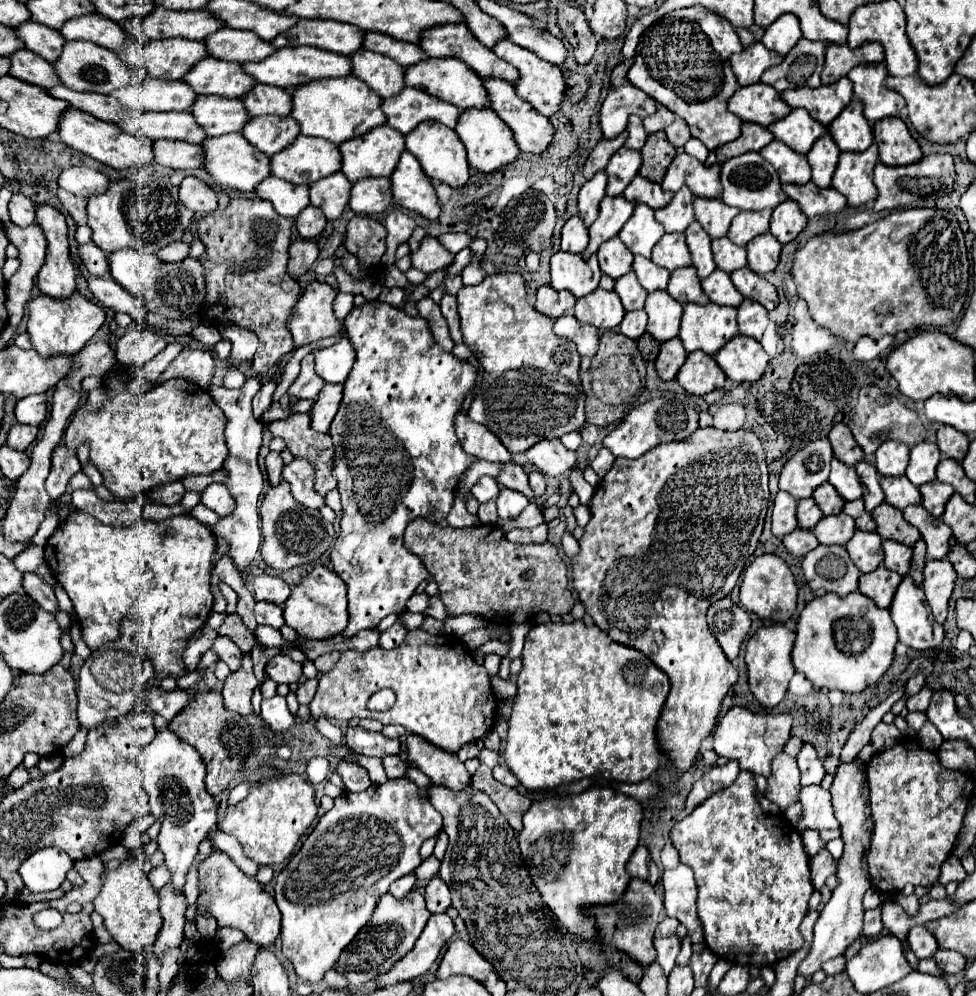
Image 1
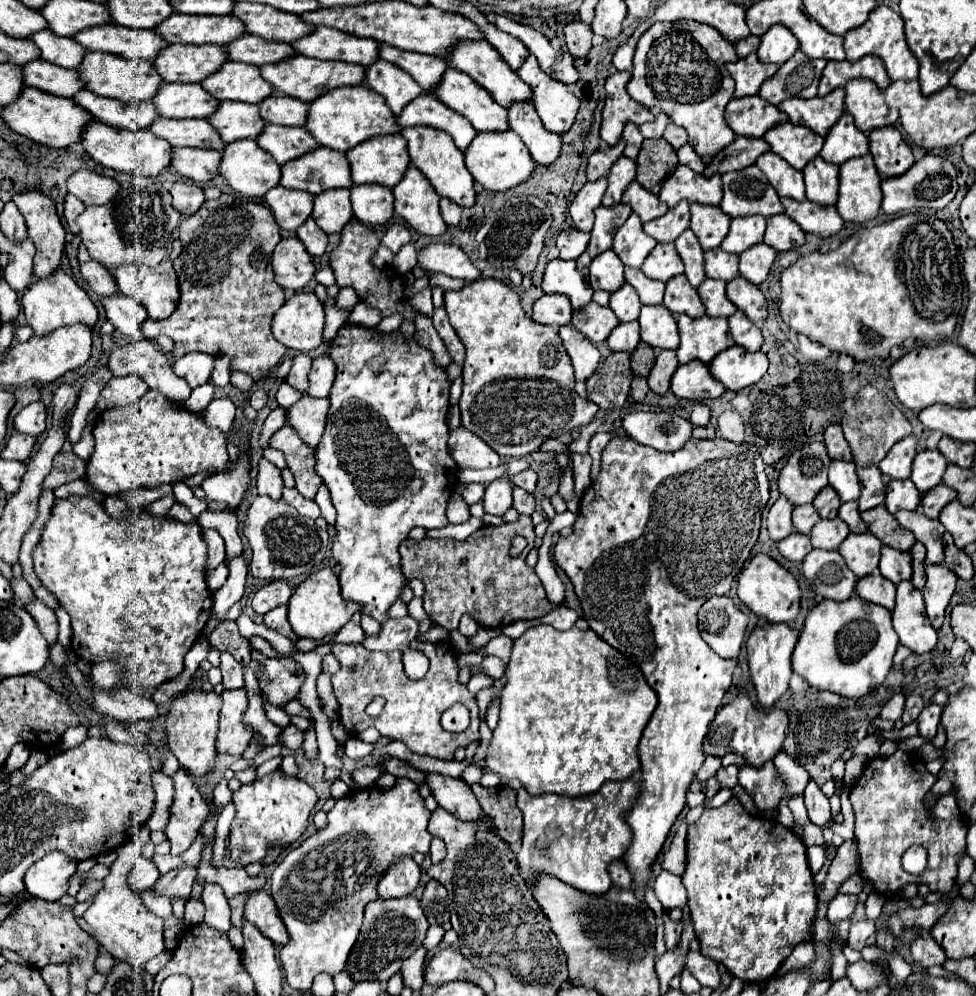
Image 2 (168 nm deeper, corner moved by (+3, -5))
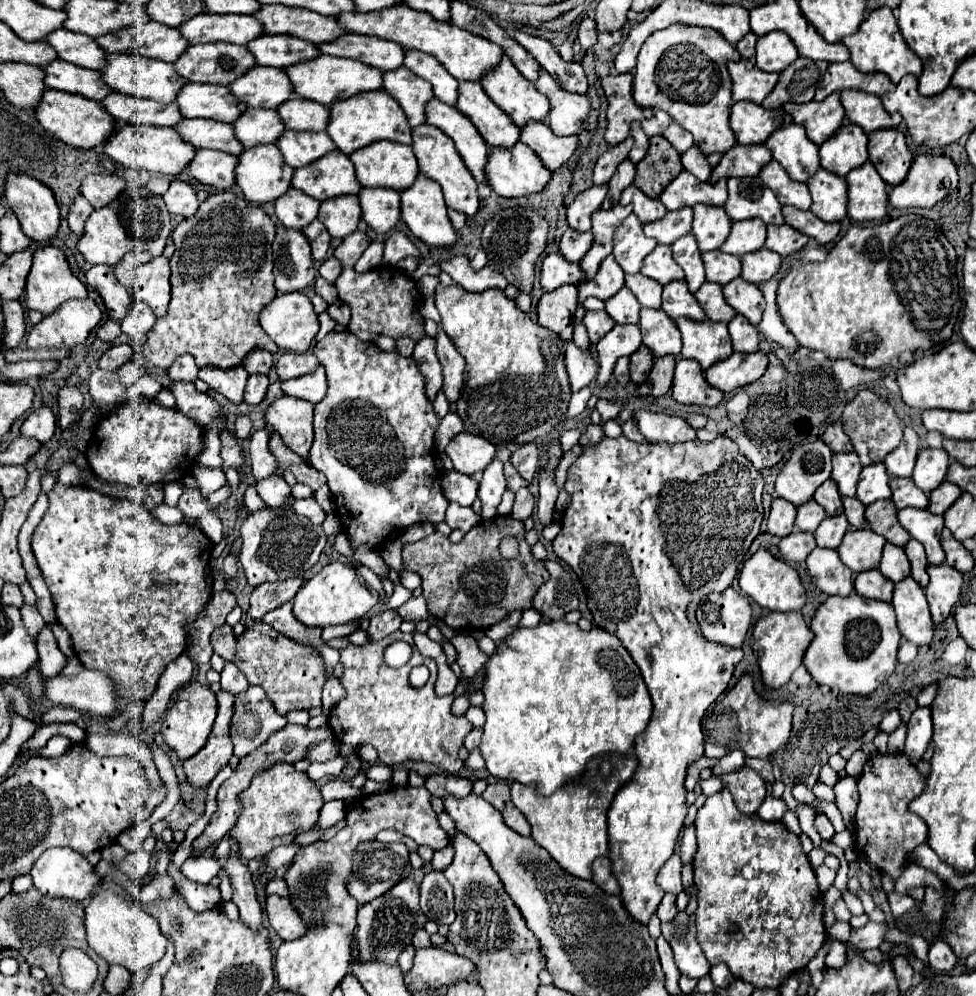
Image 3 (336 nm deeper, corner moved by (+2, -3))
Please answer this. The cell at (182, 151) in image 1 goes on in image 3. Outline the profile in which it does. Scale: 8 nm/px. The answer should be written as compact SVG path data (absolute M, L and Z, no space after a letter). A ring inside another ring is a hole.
M196 151L188 171L202 185L214 185L216 189L230 189L234 185L234 167L238 159L224 151Z

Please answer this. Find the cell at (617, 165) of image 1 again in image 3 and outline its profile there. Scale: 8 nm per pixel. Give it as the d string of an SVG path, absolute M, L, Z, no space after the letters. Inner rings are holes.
M626 159L626 161L622 161L622 163L618 165L614 177L612 177L610 183L608 183L608 195L606 195L604 203L602 203L602 209L610 209L610 207L618 205L622 191L624 191L628 185L632 185L632 179L634 179L634 163L632 163L630 159Z

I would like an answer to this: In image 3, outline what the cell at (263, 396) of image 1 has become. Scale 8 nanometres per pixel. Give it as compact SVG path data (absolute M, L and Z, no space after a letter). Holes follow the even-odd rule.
M250 375L248 383L246 383L246 389L244 389L244 401L250 403L250 405L260 403L266 395L268 385L270 385L270 381L268 381L266 375Z

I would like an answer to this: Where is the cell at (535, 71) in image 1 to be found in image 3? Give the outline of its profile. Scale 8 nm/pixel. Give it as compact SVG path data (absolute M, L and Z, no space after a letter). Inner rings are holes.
M540 71L540 77L536 81L536 89L544 93L550 99L550 115L546 123L556 135L578 135L584 129L584 119L590 111L590 101L586 95L574 95L562 91L546 71Z

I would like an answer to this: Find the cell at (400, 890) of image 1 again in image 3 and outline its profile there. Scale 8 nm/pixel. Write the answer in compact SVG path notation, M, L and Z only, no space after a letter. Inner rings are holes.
M370 841L370 843L362 843L362 847L358 847L354 855L354 875L350 875L350 883L346 883L346 889L358 901L358 905L364 905L384 895L398 881L410 877L410 873L412 873L412 867L410 867L408 849L404 843Z

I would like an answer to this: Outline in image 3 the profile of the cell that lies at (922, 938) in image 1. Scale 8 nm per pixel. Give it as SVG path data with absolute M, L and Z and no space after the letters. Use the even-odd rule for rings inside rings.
M936 939L936 941L930 945L928 961L930 961L930 965L932 965L936 971L940 971L940 973L950 973L950 971L956 967L956 955L954 955L954 951L950 949L950 945L944 943L942 939Z

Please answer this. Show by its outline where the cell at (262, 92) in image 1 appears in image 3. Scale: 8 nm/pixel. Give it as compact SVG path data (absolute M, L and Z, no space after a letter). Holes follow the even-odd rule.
M294 97L288 103L278 107L278 113L286 125L286 129L294 131L326 131L330 123L330 109L314 103L310 99Z

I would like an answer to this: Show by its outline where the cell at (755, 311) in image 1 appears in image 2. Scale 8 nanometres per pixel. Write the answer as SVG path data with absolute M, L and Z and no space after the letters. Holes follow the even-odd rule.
M741 311L729 317L729 333L733 335L735 343L745 347L747 351L759 351L763 345L763 335L759 325L749 321L749 317L745 317L745 313Z

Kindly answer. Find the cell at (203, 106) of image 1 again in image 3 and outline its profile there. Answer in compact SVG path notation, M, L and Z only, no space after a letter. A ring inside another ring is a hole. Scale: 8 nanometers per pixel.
M246 109L246 113L242 113L234 123L234 129L244 147L276 143L286 131L278 111L274 109Z

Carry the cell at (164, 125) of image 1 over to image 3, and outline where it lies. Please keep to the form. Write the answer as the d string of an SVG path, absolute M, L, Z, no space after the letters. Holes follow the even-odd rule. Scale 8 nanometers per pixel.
M184 119L176 125L176 131L196 149L218 149L230 155L240 155L244 151L242 143L234 135L234 127L226 123L212 119Z

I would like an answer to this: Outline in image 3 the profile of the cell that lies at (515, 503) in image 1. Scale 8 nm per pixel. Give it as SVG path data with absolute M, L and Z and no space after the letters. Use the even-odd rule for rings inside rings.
M494 459L486 469L480 479L478 487L478 499L482 501L482 519L492 519L496 515L496 507L500 505L502 493L506 489L504 473L502 473L502 461Z

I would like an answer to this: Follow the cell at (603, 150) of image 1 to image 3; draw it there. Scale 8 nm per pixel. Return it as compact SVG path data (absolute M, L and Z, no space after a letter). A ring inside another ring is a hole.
M628 137L628 139L624 139L622 143L610 147L610 149L596 161L596 167L594 167L594 185L604 185L604 183L610 181L610 177L612 177L614 171L616 171L616 167L628 157L632 145L634 145L634 139Z

